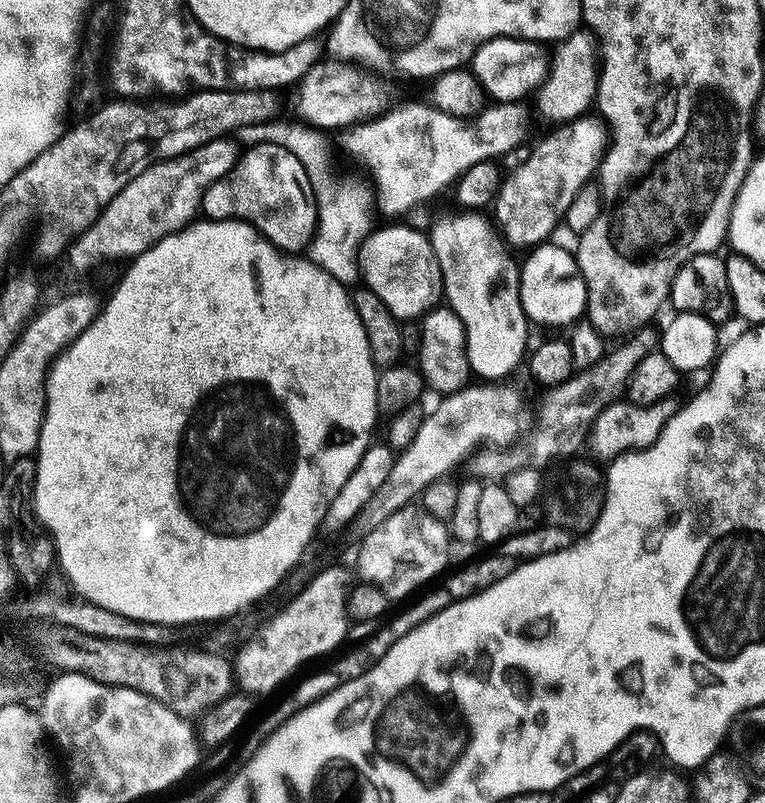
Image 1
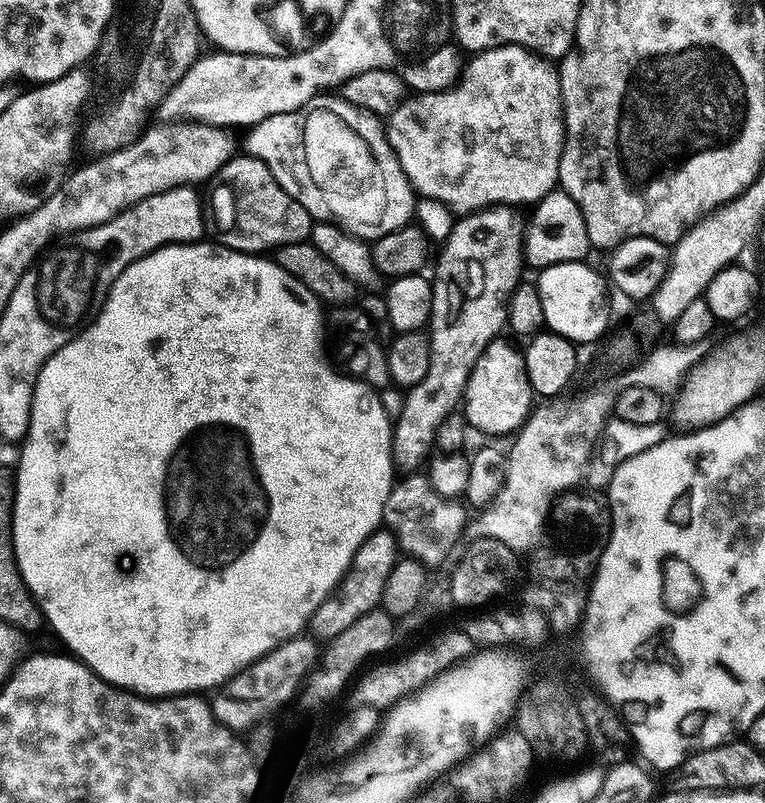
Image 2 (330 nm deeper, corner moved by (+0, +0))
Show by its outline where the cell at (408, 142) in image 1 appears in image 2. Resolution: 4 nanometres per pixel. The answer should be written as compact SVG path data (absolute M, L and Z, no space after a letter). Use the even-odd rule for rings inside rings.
M321 94L296 112L274 114L247 129L247 155L256 156L274 174L274 178L310 213L313 221L337 224L352 236L374 242L413 219L417 197L413 184L402 170L392 145L388 143L385 125L377 113L361 111L355 104L336 94Z

